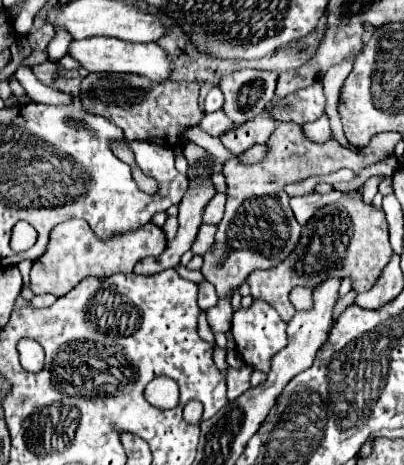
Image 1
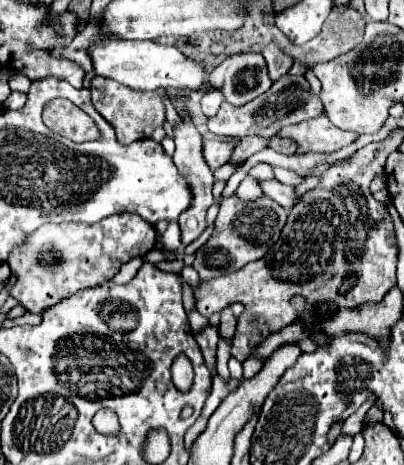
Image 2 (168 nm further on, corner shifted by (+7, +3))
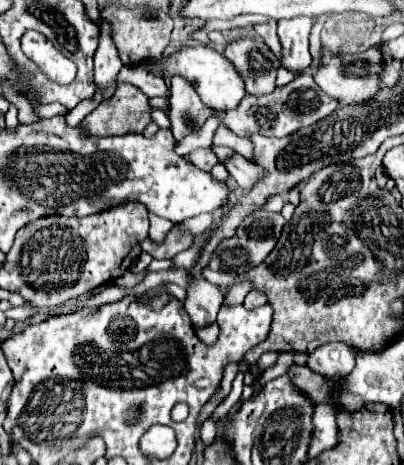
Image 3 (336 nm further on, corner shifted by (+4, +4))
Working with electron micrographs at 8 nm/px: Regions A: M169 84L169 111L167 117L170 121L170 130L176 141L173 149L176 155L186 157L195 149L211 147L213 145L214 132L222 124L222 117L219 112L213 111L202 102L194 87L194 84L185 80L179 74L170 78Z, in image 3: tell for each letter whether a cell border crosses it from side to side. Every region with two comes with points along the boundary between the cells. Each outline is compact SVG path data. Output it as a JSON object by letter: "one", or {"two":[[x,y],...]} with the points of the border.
{"A":{"two":[[214,111],[198,129],[187,134],[181,140],[176,141]]}}

